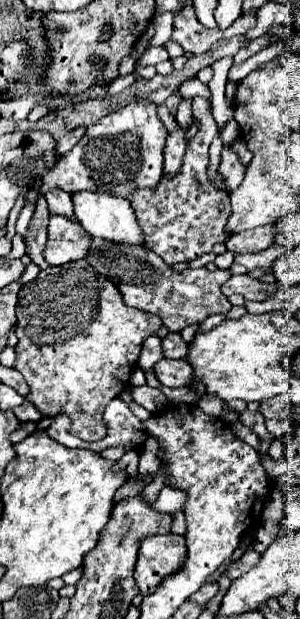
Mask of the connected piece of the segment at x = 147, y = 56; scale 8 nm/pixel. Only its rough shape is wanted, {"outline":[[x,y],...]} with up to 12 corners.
{"outline":[[148,47],[136,61],[148,67],[170,59],[164,47]]}

